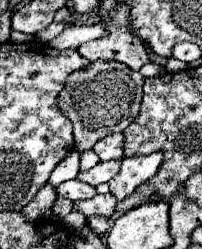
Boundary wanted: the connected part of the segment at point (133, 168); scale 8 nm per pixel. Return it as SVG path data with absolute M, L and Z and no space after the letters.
M151 152L147 156L125 156L121 158L121 172L109 182L111 186L111 194L117 200L123 200L125 196L129 196L133 192L133 188L137 188L139 184L143 184L145 180L153 178L159 170L159 164L163 162L163 152Z

